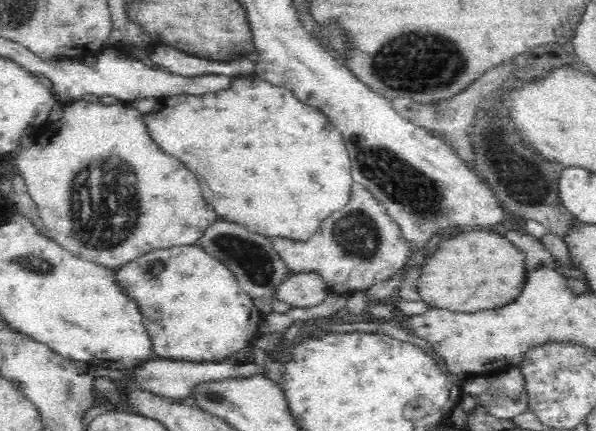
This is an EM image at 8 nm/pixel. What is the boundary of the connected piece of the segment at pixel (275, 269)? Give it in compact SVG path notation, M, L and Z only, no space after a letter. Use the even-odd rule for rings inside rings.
M216 222L214 226L206 230L202 238L198 239L197 244L204 251L218 257L218 259L234 272L238 283L240 283L240 287L250 299L268 299L270 300L270 306L272 306L272 312L286 314L294 306L283 302L283 300L277 300L275 294L278 294L278 289L292 273L278 253L274 251L272 241L272 238L246 232L246 228L242 228L238 224Z

